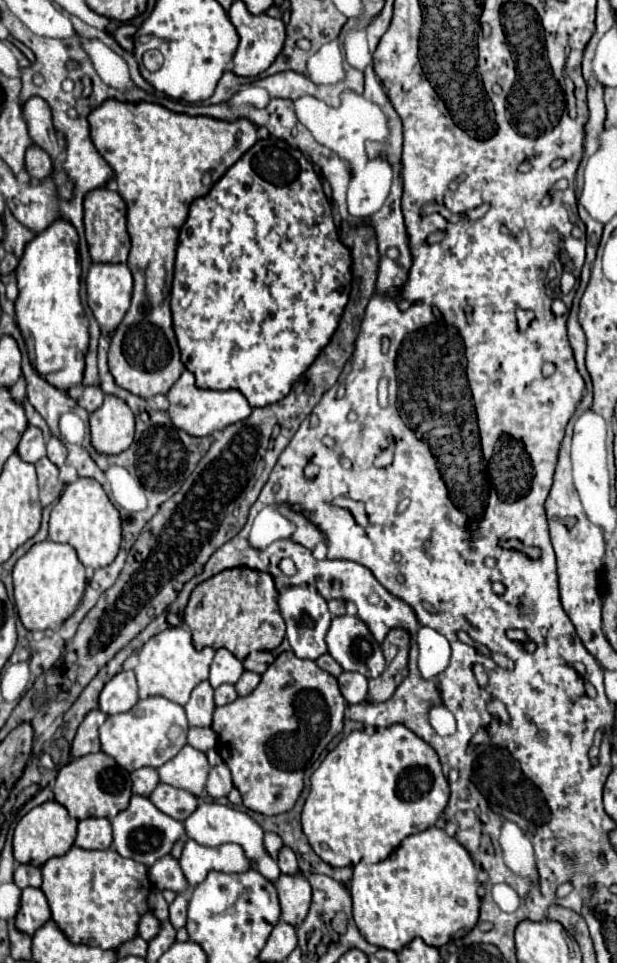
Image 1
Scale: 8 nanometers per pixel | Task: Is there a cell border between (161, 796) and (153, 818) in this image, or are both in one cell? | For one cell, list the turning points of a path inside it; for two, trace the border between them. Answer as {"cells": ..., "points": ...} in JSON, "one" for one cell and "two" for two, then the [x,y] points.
{"cells":"two","points":[[148,798],[162,813],[166,813],[166,815],[184,822]]}

